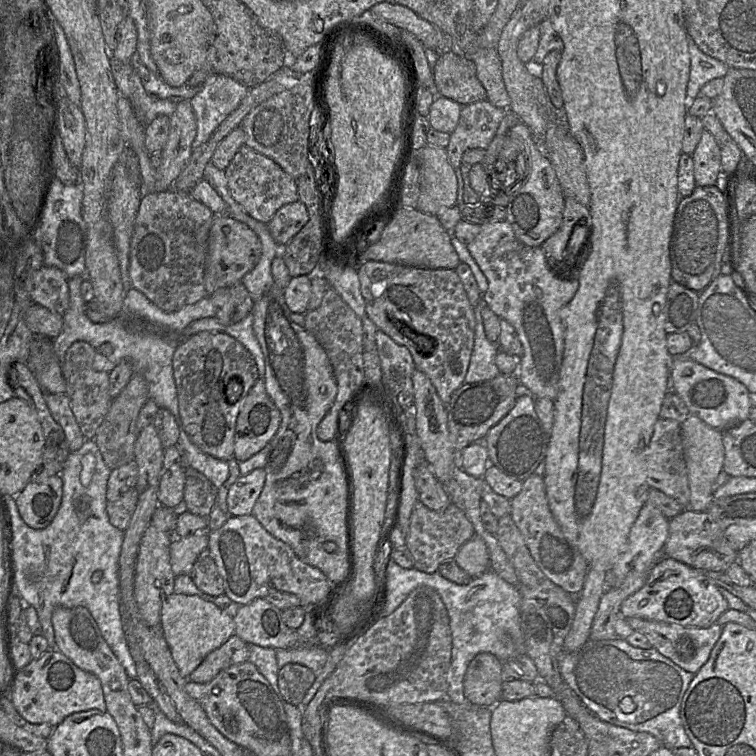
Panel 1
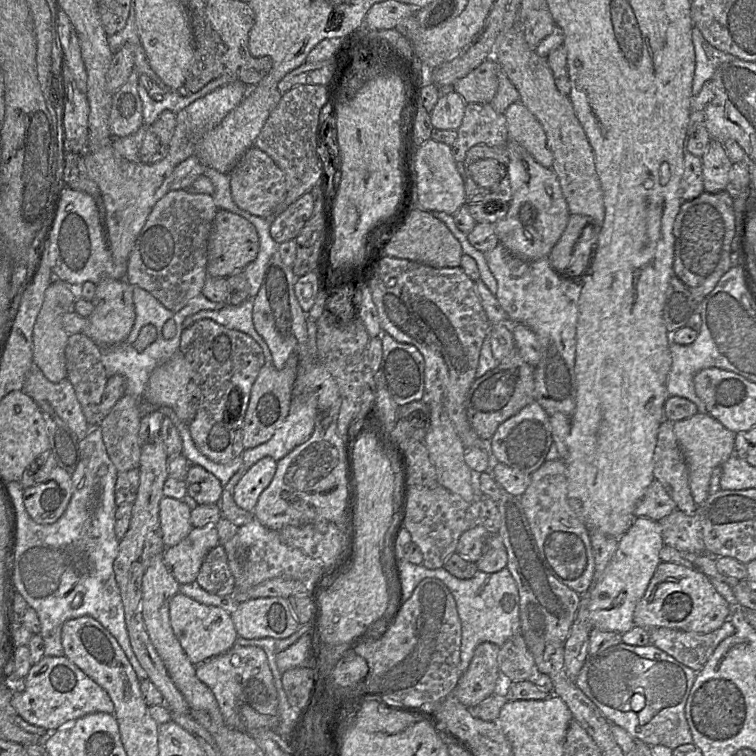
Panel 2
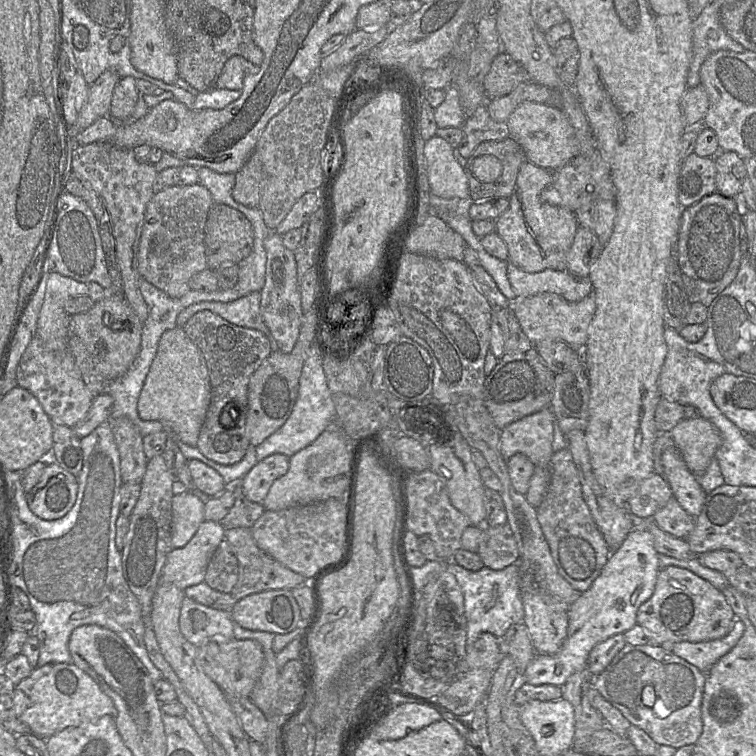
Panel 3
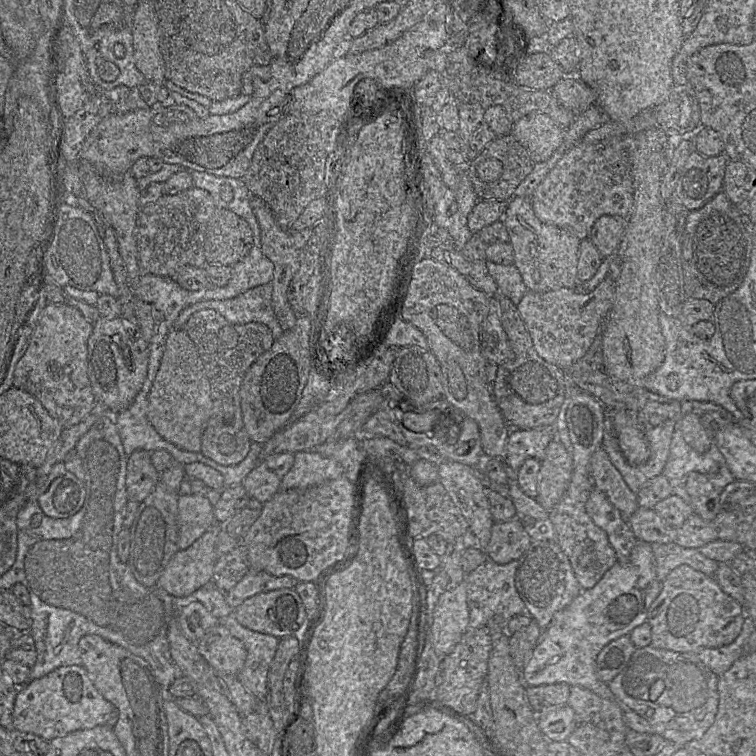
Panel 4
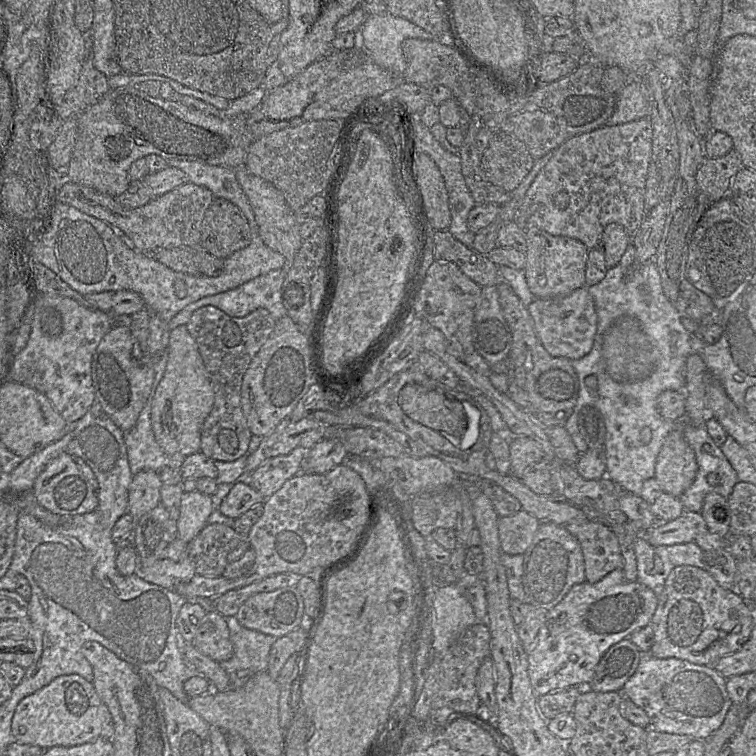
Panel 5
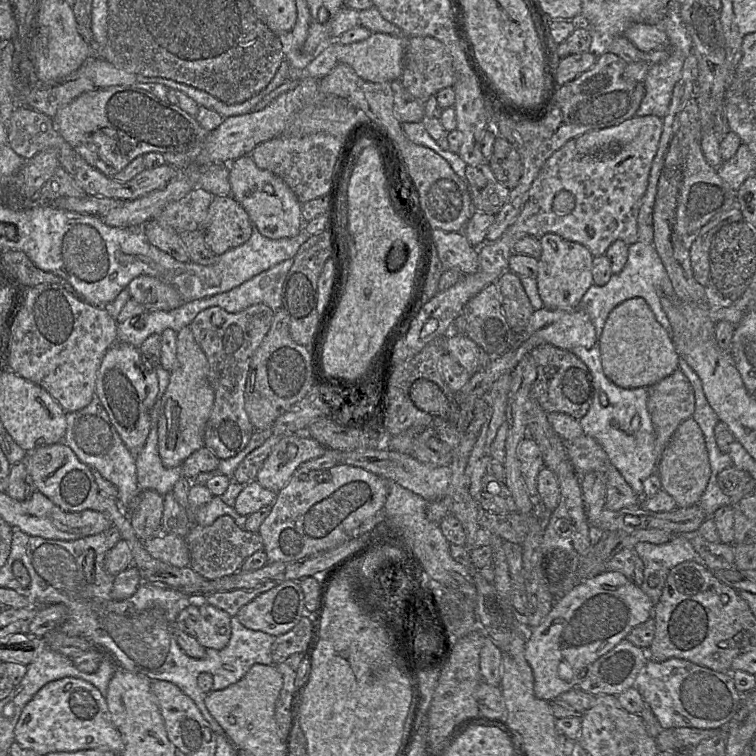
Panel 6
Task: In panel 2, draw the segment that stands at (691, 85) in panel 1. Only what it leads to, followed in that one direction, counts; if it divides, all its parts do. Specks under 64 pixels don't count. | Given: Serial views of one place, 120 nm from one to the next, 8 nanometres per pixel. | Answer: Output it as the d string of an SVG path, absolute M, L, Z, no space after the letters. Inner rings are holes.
M695 26L692 29L692 43L695 52L695 70L691 92L694 96L699 93L704 83L712 78L718 66L734 59L734 56L710 45Z

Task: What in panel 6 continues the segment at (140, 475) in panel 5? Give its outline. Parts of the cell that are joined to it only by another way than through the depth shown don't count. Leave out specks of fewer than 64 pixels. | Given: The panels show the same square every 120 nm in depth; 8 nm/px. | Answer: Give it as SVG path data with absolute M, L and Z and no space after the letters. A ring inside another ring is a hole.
M141 490L135 496L133 512L129 514L137 536L145 541L161 530L164 497L154 490Z

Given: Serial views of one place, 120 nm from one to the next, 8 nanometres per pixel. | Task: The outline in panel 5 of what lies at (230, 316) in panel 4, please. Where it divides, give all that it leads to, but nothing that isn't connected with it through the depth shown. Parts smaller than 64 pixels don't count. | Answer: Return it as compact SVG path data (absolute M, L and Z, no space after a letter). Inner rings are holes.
M278 269L270 271L264 275L252 279L251 281L227 292L213 296L207 296L191 303L178 312L168 323L170 331L181 325L187 325L193 313L204 306L214 306L230 317L243 318L253 311L264 308L269 311L271 316L280 320L286 316L286 309L283 305L282 286L287 276L287 270Z

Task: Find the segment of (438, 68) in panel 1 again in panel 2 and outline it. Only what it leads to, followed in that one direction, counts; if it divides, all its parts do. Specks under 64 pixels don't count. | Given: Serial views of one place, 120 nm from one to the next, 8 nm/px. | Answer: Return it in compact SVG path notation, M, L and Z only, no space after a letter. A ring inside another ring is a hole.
M488 58L450 89L456 91L468 103L491 103L498 89L499 65L494 58Z

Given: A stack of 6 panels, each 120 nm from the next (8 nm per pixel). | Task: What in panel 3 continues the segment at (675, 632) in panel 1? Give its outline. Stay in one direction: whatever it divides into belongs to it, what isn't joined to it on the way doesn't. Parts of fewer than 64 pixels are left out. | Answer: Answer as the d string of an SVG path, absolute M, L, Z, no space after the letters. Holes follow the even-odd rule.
M736 618L731 632L723 638L705 642L677 642L670 649L675 655L707 674L724 655L735 647L744 632L745 624Z

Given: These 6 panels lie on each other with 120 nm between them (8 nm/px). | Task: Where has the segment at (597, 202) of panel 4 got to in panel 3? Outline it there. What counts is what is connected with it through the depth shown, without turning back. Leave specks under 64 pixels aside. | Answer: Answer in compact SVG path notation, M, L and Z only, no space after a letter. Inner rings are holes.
M596 149L592 155L578 155L563 167L552 171L551 183L542 191L542 201L566 208L573 213L582 206L596 200L615 201L616 189L610 175L610 168Z

